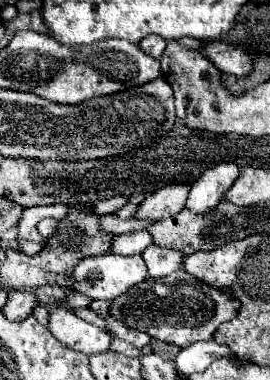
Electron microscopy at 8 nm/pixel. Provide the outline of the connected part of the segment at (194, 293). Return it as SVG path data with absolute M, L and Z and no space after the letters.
M174 271L174 275L148 277L146 283L130 287L126 295L112 299L108 315L112 315L130 329L138 329L152 335L154 339L178 347L188 347L196 341L210 341L218 325L230 321L236 315L238 305L240 303L234 301L230 295L208 287L186 271Z

